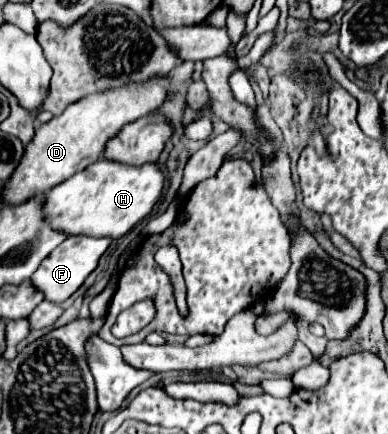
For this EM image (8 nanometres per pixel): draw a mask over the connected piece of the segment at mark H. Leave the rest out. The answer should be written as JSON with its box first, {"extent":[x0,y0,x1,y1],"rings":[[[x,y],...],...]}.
{"extent":[46,158,166,238],"rings":[[[100,158],[82,172],[64,180],[46,194],[46,220],[52,228],[58,228],[70,236],[110,236],[120,238],[128,234],[138,222],[142,222],[154,206],[162,200],[166,188],[166,176],[154,162],[142,166],[130,166],[114,160]]]}

